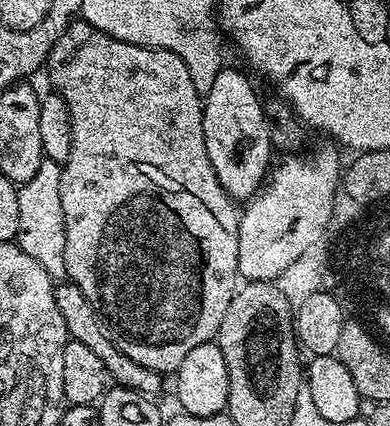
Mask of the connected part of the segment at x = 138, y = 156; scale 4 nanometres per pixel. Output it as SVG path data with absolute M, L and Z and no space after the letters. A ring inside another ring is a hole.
M82 20L72 22L57 40L57 44L53 44L45 63L45 74L51 77L51 82L55 85L52 86L54 93L60 94L65 100L69 108L69 120L73 124L73 148L69 152L69 160L62 163L61 176L66 277L75 282L77 288L81 288L81 292L103 319L111 341L121 352L125 352L125 356L129 356L129 360L156 370L161 375L174 375L181 360L185 360L185 355L192 348L210 342L218 335L221 320L225 320L225 312L241 278L237 260L240 211L221 186L221 180L217 180L217 172L213 172L213 164L209 164L209 152L205 152L204 99L197 88L193 88L193 76L189 76L189 68L185 68L185 60L181 60L181 56L168 50L150 50L147 46L110 38L105 32Z

